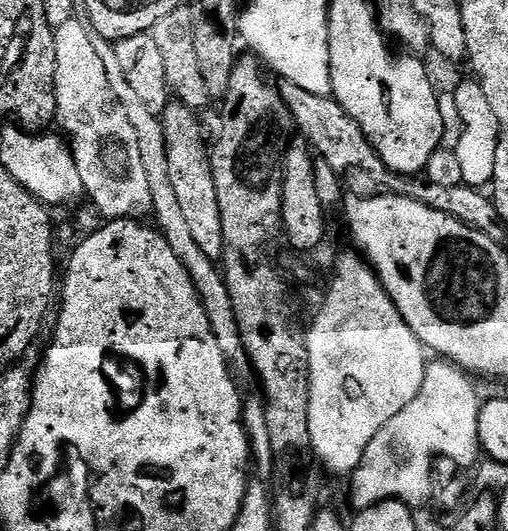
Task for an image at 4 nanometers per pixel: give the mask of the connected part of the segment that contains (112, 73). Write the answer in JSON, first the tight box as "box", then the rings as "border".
{"box":[90,31,254,381],"border":[[[93,31],[90,33],[90,38],[93,48],[96,49],[96,54],[100,54],[100,62],[104,62],[108,82],[112,86],[124,114],[128,116],[128,126],[132,126],[132,130],[135,131],[136,142],[140,146],[140,159],[144,161],[144,174],[148,176],[148,190],[152,194],[153,223],[168,242],[168,246],[172,246],[172,254],[176,254],[176,258],[180,258],[184,270],[188,270],[198,291],[200,302],[204,306],[204,314],[208,314],[208,322],[212,322],[212,334],[216,334],[220,354],[224,354],[224,362],[228,366],[231,376],[239,381],[251,379],[254,376],[254,368],[250,365],[248,350],[244,350],[244,340],[240,338],[240,326],[236,326],[236,310],[232,310],[232,294],[228,294],[226,277],[223,276],[221,267],[215,261],[210,260],[208,254],[204,254],[204,250],[200,250],[200,246],[196,246],[196,241],[192,238],[192,233],[180,207],[180,201],[176,198],[176,193],[172,191],[172,177],[168,175],[166,135],[162,129],[162,121],[155,112],[148,110],[148,106],[144,106],[144,101],[128,86],[128,81],[120,71],[120,62],[116,59],[113,43]]]}

